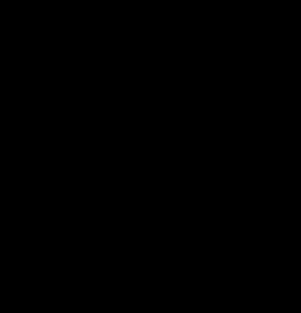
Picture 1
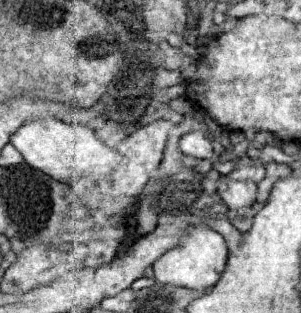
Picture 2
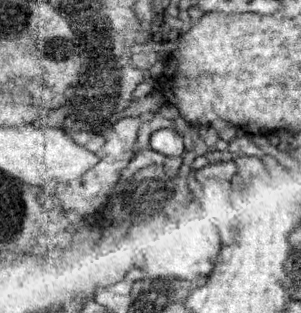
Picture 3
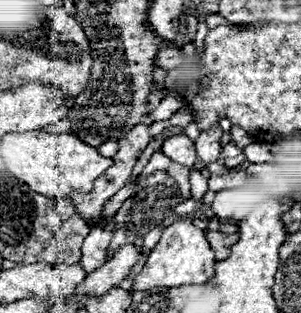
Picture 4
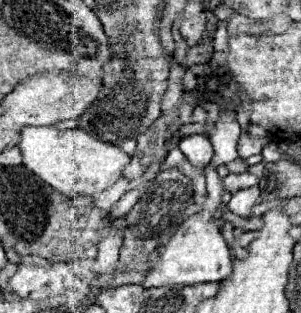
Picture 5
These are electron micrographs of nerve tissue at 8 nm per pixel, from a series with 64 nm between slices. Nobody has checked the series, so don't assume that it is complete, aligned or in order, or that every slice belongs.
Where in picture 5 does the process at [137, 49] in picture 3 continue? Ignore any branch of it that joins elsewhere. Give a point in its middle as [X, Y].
[201, 53]

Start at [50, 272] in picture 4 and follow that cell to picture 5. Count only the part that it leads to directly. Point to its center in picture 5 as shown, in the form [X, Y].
[56, 285]

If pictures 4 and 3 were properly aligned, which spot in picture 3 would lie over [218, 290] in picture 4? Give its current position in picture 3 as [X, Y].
[226, 278]

